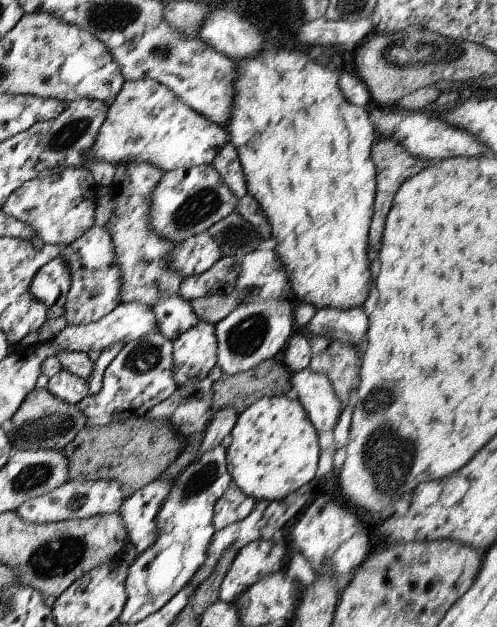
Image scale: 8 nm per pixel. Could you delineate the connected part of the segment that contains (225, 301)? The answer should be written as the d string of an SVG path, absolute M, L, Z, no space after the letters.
M222 294L199 298L191 302L191 307L199 319L206 319L208 323L216 326L222 319L225 319L241 303L237 295Z

